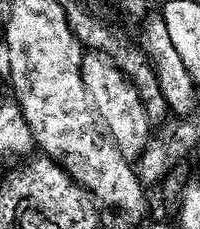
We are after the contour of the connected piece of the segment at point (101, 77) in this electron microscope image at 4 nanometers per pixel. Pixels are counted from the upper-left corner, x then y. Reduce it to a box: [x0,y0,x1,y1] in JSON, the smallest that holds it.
[82,50,152,158]

